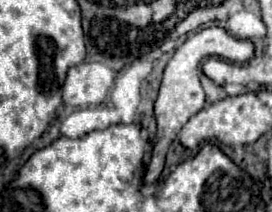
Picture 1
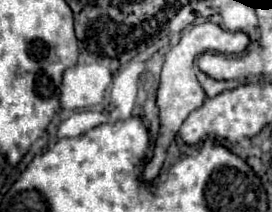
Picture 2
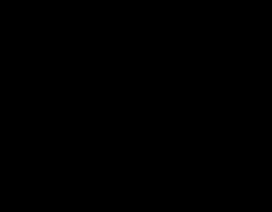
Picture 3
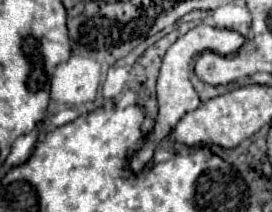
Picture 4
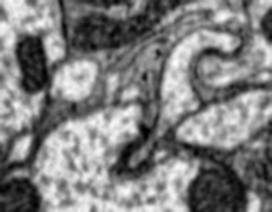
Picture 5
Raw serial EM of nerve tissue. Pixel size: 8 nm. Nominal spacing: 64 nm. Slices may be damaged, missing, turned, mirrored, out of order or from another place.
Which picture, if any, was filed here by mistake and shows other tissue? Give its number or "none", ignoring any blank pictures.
none

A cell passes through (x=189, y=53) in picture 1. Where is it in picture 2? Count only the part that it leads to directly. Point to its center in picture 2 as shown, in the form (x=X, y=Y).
(x=179, y=93)

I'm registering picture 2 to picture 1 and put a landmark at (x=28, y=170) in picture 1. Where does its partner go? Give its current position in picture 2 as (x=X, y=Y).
(x=32, y=175)

